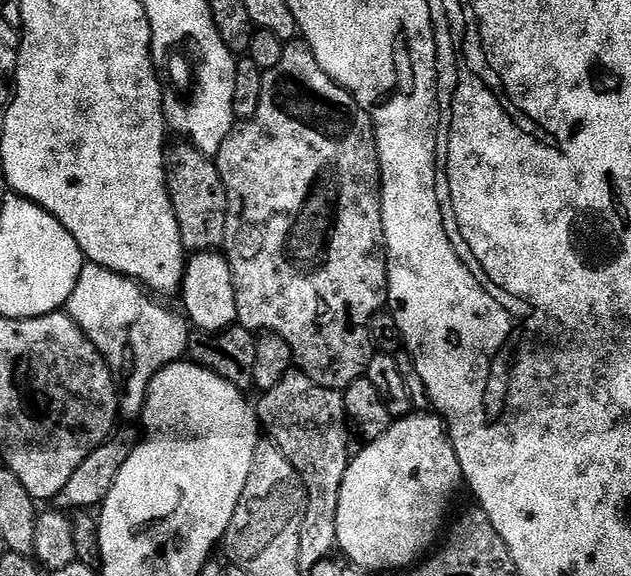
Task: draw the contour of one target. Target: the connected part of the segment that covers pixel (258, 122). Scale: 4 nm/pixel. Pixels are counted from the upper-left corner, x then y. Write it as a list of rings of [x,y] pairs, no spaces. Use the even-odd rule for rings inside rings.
[[[298,38],[287,40],[284,43],[284,54],[280,54],[280,66],[262,74],[262,93],[260,106],[256,106],[256,114],[235,127],[220,146],[216,163],[228,194],[224,255],[230,263],[236,290],[237,323],[255,334],[273,334],[284,338],[294,355],[294,364],[320,386],[344,390],[352,382],[363,379],[372,355],[370,324],[388,304],[388,274],[382,229],[382,171],[370,114],[359,106],[351,92],[344,90],[332,77],[324,74],[310,47]]]

